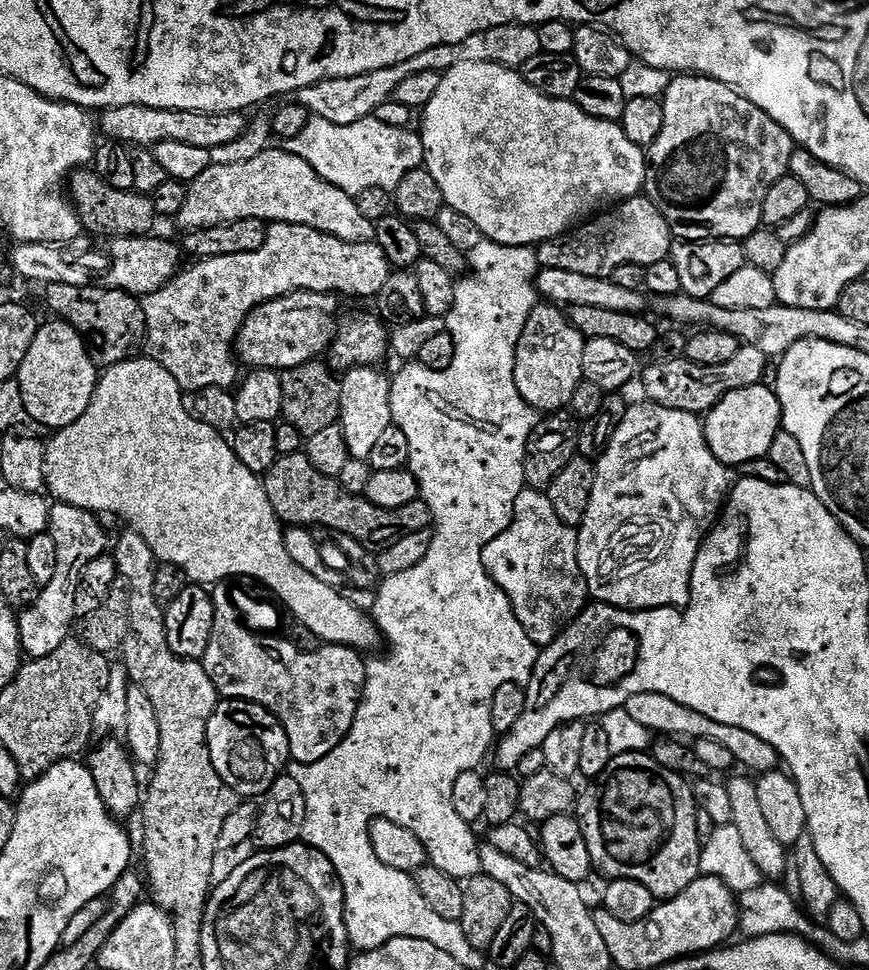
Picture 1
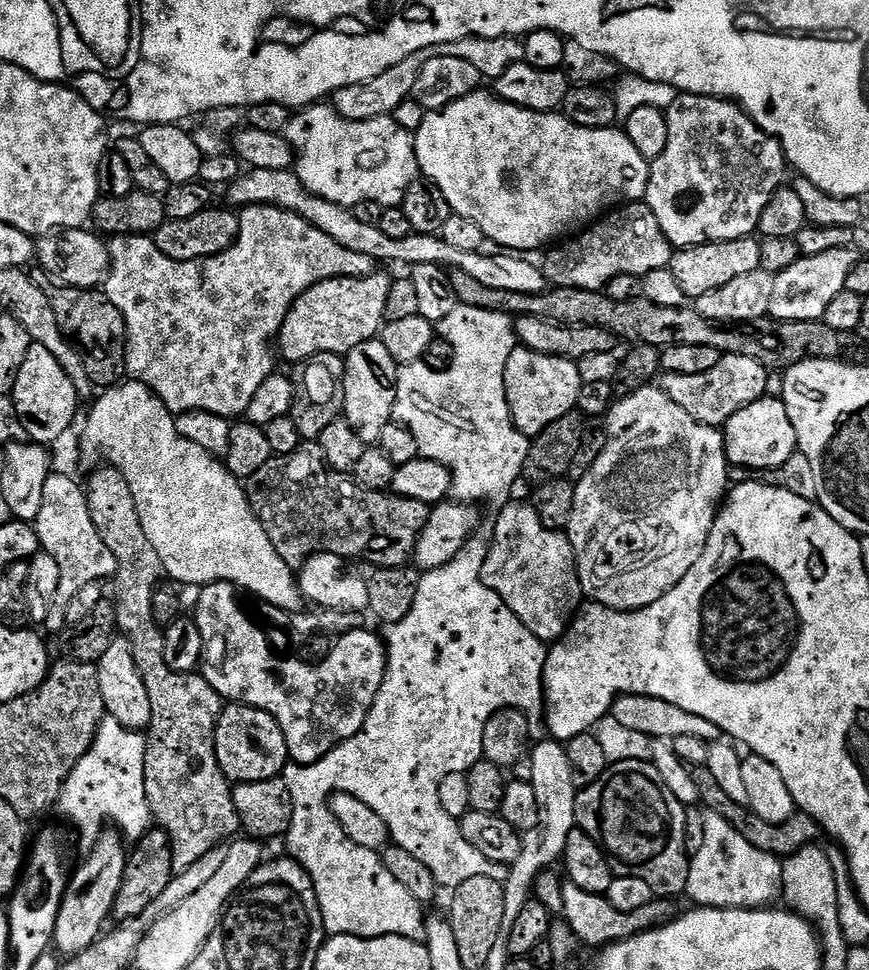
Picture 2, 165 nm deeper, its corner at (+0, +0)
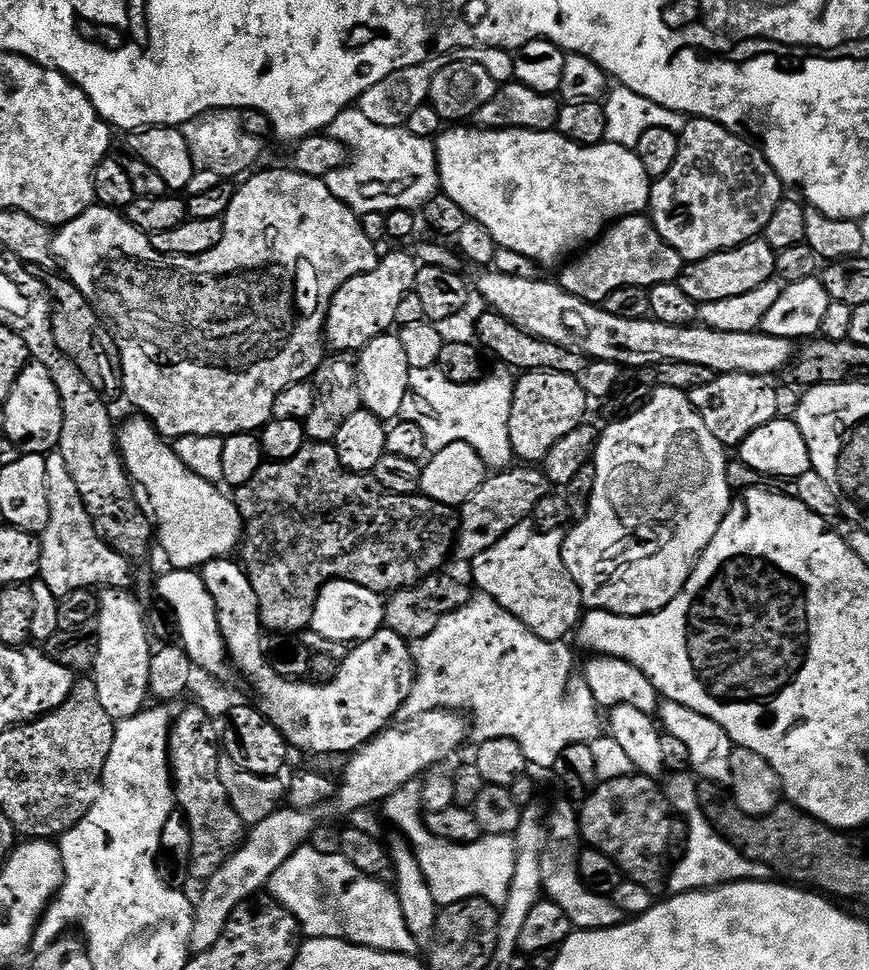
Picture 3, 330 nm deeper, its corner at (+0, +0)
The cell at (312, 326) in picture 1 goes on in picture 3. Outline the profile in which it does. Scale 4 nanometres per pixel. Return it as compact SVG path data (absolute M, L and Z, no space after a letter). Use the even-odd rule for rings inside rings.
M411 251L409 252L392 252L389 256L385 255L374 270L366 274L358 274L350 278L350 282L337 290L334 298L328 307L328 317L324 319L323 337L327 347L336 354L356 354L365 348L374 338L391 333L396 324L396 315L398 314L398 305L402 303L402 298L413 291L416 286L416 269L418 261Z

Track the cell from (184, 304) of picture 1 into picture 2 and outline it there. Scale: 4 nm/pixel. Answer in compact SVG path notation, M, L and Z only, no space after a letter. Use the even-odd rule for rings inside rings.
M250 204L246 208L239 209L240 229L238 238L222 254L211 256L205 260L171 260L158 250L155 239L147 236L114 236L107 241L108 253L112 259L112 266L108 269L108 276L104 279L102 291L108 297L124 319L124 325L128 331L128 341L124 347L124 366L127 375L144 384L156 395L168 411L173 414L181 412L209 412L229 418L240 418L247 413L250 406L250 398L258 391L258 386L266 382L268 376L273 375L272 352L274 356L274 341L279 337L280 327L284 316L292 308L292 304L307 288L313 288L323 280L339 280L342 276L371 276L374 272L374 262L366 258L366 254L354 254L354 250L346 250L330 234L322 234L310 222L306 222L297 212L288 212L285 208L275 208L269 204Z

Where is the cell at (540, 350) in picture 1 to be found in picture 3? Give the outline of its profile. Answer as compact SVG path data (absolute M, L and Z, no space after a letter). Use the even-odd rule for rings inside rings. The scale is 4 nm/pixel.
M526 372L515 381L512 390L512 409L510 410L510 442L515 459L520 462L540 462L558 442L558 438L566 438L570 430L574 430L580 424L585 423L590 401L580 385L579 379L570 374L561 372Z

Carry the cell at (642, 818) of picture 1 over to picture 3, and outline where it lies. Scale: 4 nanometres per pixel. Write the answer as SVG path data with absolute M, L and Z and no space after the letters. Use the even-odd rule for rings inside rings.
M633 774L613 780L605 780L597 784L587 800L579 805L580 835L583 843L590 848L596 848L602 854L614 858L621 872L627 879L647 892L659 894L666 888L666 868L664 872L664 859L668 856L668 848L672 844L673 813L670 811L667 796L658 787L657 781L651 776Z

